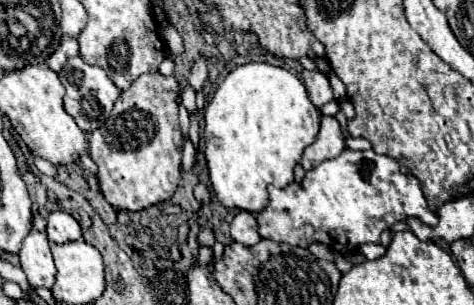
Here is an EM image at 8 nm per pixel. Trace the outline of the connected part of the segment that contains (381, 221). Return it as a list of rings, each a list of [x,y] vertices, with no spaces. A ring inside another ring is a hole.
[[[345,149],[339,157],[323,161],[315,169],[311,169],[301,183],[291,183],[287,189],[277,189],[271,185],[269,189],[269,205],[257,215],[259,235],[277,243],[289,243],[297,247],[309,247],[311,243],[325,243],[331,249],[345,253],[353,251],[363,243],[379,243],[379,235],[389,229],[397,221],[405,221],[407,217],[419,217],[425,225],[435,227],[437,215],[429,211],[419,181],[411,173],[403,173],[397,159],[379,155],[375,151],[351,151]]]

